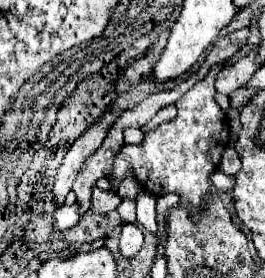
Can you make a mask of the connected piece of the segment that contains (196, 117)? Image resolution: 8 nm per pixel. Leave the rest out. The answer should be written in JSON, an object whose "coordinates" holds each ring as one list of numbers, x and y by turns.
{"coordinates":[[221,66,211,68,211,72,197,82,187,94,183,94,175,106,177,116,165,124,159,124,155,130,145,134,145,142,141,146,123,146,115,158,113,174,109,176,113,190,117,190,119,182,125,178,125,172,131,170,143,188,155,194,179,192,181,198,191,208,201,208,205,194,211,190,209,176,221,162,223,148,227,148,229,140,229,122,225,112,215,102,215,86,213,76,221,70]]}

